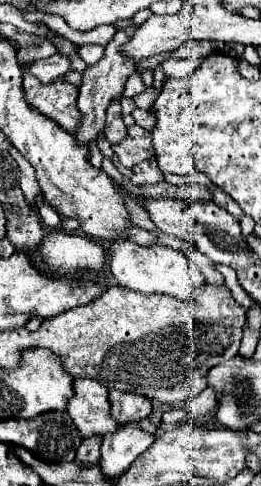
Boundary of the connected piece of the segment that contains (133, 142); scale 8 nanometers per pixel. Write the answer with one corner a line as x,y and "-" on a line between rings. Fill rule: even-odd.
138,124
128,128
128,138
122,140
120,144
112,146
118,162
126,168
132,168
138,162
156,158
156,152
152,148
152,136
148,130
140,128

